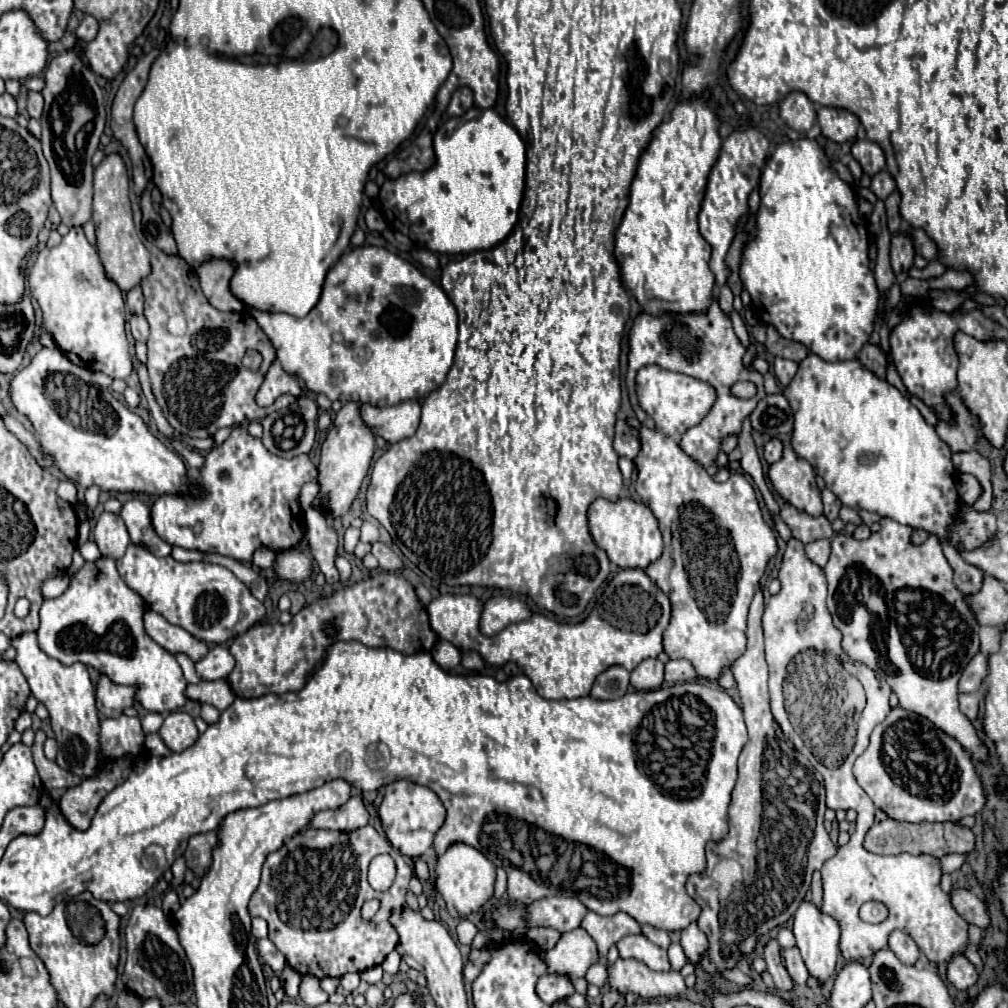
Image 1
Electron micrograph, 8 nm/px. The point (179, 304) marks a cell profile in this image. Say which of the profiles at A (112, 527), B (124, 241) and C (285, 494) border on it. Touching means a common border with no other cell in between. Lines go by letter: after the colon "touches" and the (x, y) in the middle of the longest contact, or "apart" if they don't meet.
A: apart
B: touches (150, 264)
C: touches (239, 424)

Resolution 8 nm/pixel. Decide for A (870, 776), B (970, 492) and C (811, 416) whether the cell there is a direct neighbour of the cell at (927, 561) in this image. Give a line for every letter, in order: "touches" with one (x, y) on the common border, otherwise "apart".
A: touches (938, 728)
B: apart
C: touches (898, 522)

